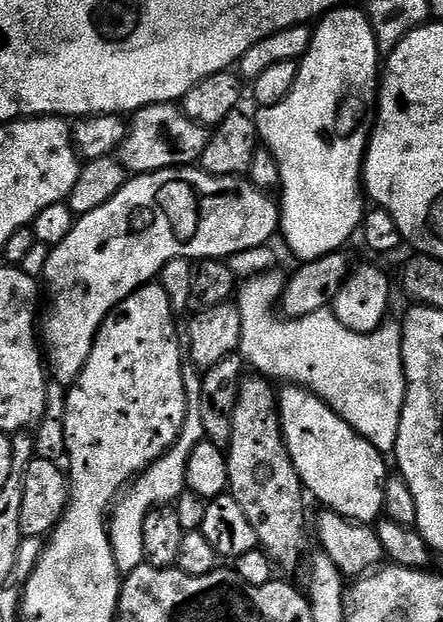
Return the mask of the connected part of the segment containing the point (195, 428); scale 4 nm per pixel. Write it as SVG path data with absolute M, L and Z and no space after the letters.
M189 364L184 367L185 395L189 397L189 410L185 414L185 423L177 442L161 458L156 458L152 464L141 471L133 479L131 485L120 495L119 501L112 507L108 519L109 539L117 557L117 566L123 572L133 570L144 563L143 556L143 524L152 510L166 504L176 503L186 489L185 469L191 452L204 439L203 416L199 416L199 395L201 394L201 374L196 366Z

